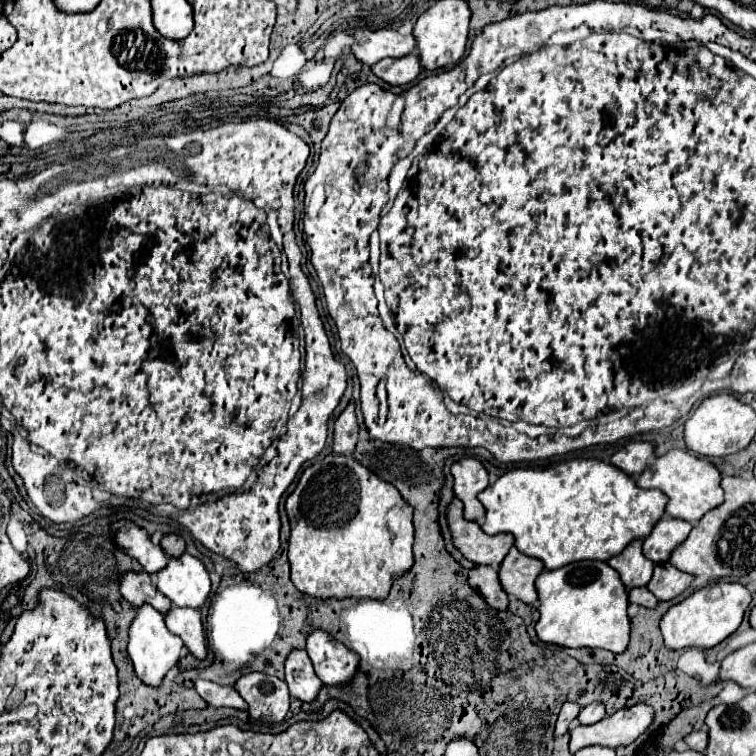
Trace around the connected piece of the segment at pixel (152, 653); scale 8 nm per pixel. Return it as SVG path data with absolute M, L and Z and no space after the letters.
M138 607L136 619L130 625L130 641L128 641L128 655L134 663L134 671L138 679L150 687L158 687L166 673L180 663L182 655L182 639L172 635L164 623L164 615L154 611L154 607Z

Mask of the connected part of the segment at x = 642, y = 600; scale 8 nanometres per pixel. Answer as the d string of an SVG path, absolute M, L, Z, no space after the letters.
M636 587L628 591L628 601L630 603L638 603L642 607L656 607L658 599L654 599L654 595L650 595L650 591L646 587Z

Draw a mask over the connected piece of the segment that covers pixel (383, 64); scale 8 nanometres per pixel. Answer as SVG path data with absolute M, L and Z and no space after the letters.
M408 55L402 59L382 59L372 65L372 73L388 85L406 85L420 75L420 63L416 55Z

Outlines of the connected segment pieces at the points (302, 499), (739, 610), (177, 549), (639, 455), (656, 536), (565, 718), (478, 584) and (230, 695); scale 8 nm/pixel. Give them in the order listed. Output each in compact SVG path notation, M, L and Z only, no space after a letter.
M330 453L320 463L306 467L294 493L286 499L286 513L292 529L288 547L292 583L304 595L318 599L386 599L394 577L406 575L414 565L412 507L392 483L378 479L354 457Z
M716 581L710 583L692 595L688 595L684 601L672 605L668 613L662 617L662 635L664 643L670 649L688 649L688 647L716 647L726 637L730 637L742 623L744 613L752 601L750 591L740 583L728 583L728 581Z
M164 535L162 539L162 549L166 551L168 557L178 557L184 553L184 539L178 535Z
M630 441L626 443L620 451L616 451L610 459L614 467L624 471L630 477L638 477L644 469L646 463L654 457L654 447L644 441Z
M662 517L644 539L644 555L654 563L666 563L670 553L688 537L690 529L692 525L682 519Z
M564 703L562 711L558 715L558 721L556 721L556 735L564 735L570 729L570 725L574 723L574 719L578 717L578 713L580 713L580 705Z
M474 567L468 571L470 587L486 599L486 603L494 609L508 607L508 595L502 593L502 585L498 583L498 573L492 567Z
M198 679L196 691L212 707L232 707L232 709L248 711L248 703L240 697L240 693L234 687L222 687L218 683Z

